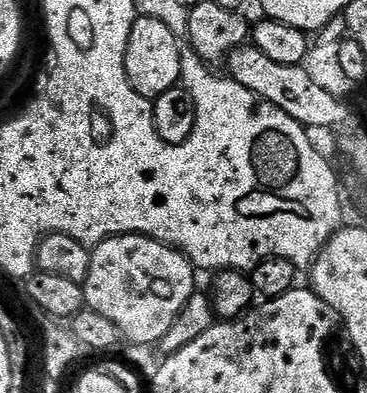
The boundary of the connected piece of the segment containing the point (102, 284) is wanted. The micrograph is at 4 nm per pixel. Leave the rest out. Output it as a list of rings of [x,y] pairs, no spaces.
[[[115,235],[111,239],[107,239],[103,243],[99,243],[91,251],[91,265],[87,279],[83,282],[83,298],[86,306],[96,311],[103,317],[107,317],[109,321],[117,325],[120,330],[122,338],[128,343],[151,343],[157,345],[161,341],[161,337],[165,337],[165,333],[169,333],[173,323],[177,321],[177,315],[181,313],[181,309],[185,309],[185,301],[189,301],[191,295],[196,294],[197,287],[195,287],[195,275],[197,276],[197,269],[191,264],[190,259],[175,247],[165,245],[156,239],[150,239],[148,235]]]

